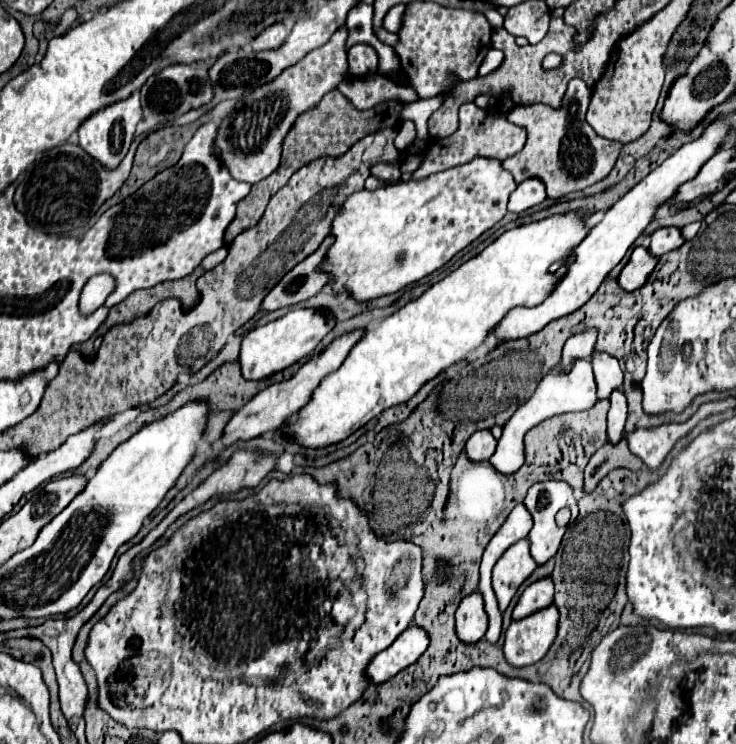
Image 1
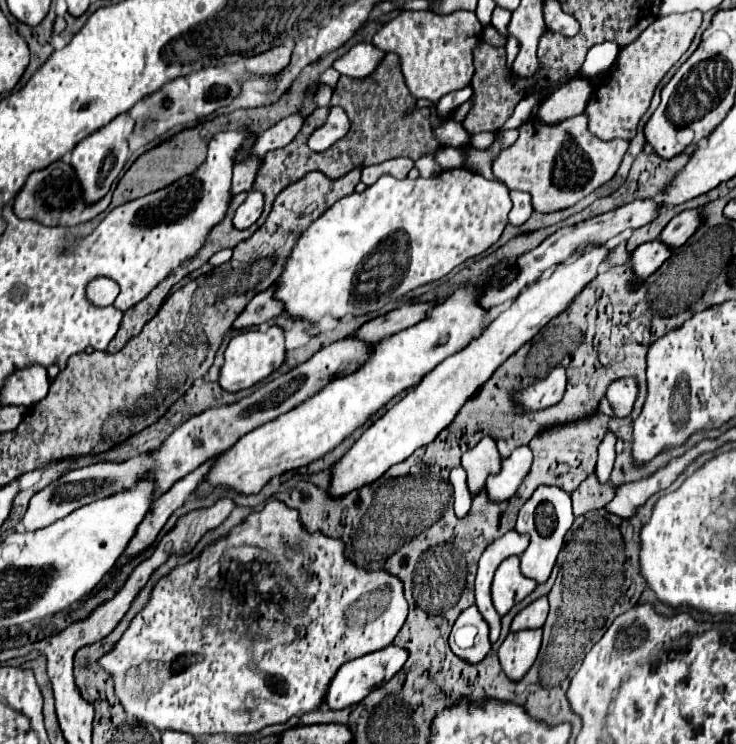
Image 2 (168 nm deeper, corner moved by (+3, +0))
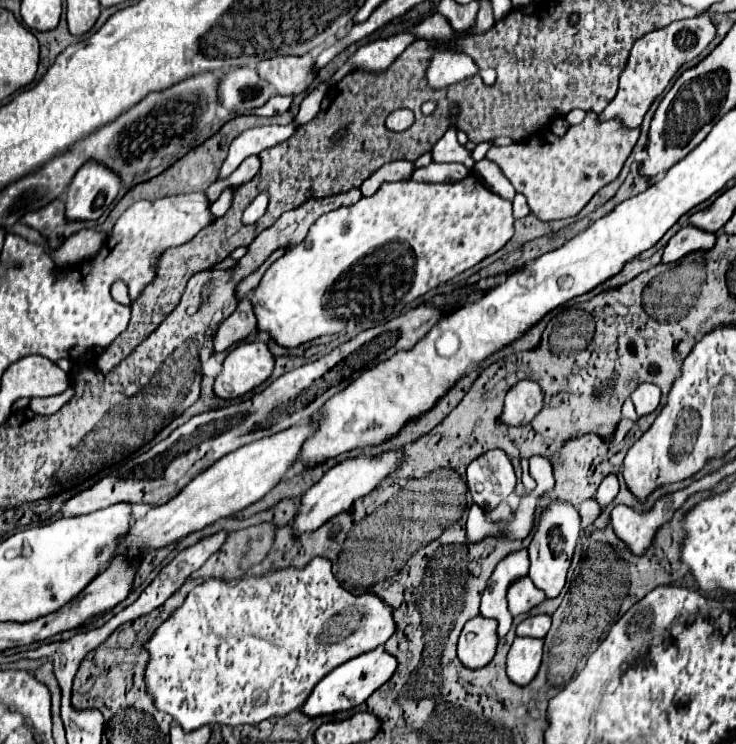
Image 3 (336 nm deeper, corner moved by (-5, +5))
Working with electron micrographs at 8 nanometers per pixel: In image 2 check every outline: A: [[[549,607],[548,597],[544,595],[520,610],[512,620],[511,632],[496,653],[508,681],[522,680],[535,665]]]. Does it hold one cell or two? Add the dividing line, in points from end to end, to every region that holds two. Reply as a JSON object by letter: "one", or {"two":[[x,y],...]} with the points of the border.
{"A":{"two":[[541,629],[534,628],[511,632]]}}

